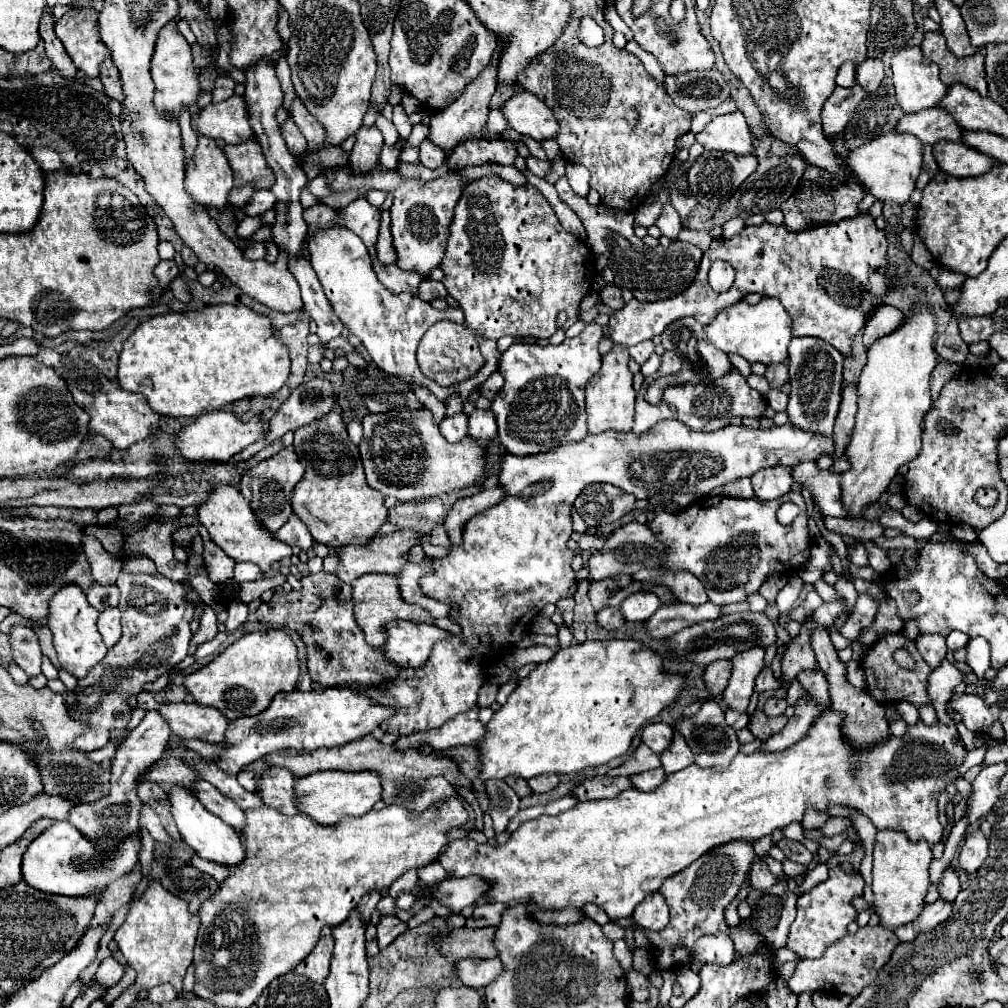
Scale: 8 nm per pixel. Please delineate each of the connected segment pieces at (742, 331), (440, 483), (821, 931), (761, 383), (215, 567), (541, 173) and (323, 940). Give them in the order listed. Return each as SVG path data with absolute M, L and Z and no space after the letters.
M762 297L758 305L748 303L736 303L726 307L718 317L706 327L706 335L714 347L722 349L724 353L736 353L742 355L748 363L782 363L788 359L788 343L792 339L792 321L786 309L782 309L782 303L774 297Z
M428 409L374 413L366 415L362 425L364 439L360 457L366 481L384 497L416 501L464 489L474 489L476 493L482 491L482 481L486 477L486 449L470 435L458 443L448 443Z
M840 865L832 867L826 881L818 883L816 887L798 897L798 915L790 925L788 949L798 953L802 959L818 959L826 951L826 947L830 947L834 941L842 939L848 933L848 923L854 921L858 915L850 901L854 895L862 895L862 889L864 879L856 869L852 873L846 873Z
M750 373L750 375L748 375L748 379L746 379L746 381L748 381L748 385L750 385L750 387L752 389L757 390L760 394L762 394L764 396L770 390L769 383L764 376L759 377L757 375L754 375L754 373Z
M200 525L200 535L204 539L204 563L206 563L206 569L210 573L210 579L214 583L226 583L228 579L234 577L234 561L210 539L210 535L206 533L206 529Z
M528 157L526 159L526 167L536 175L536 177L542 177L542 179L546 179L546 175L552 171L552 161L540 161L540 159L536 159L536 157Z
M324 927L318 945L314 951L294 969L298 975L308 977L314 983L324 983L330 967L330 957L334 949L334 939L332 939L332 927Z

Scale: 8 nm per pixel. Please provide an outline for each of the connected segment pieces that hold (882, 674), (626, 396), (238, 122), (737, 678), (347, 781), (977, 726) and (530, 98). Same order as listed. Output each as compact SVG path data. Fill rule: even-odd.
M888 635L884 639L880 639L878 643L874 643L872 647L866 649L864 657L862 657L862 671L864 671L864 681L866 681L866 687L864 691L870 693L870 697L874 697L878 703L888 703L888 701L908 701L912 703L914 707L922 707L922 705L934 705L930 695L928 695L928 677L932 673L932 669L926 665L926 661L922 661L922 655L918 653L916 649L916 643L914 641L908 641L904 635ZM898 647L904 647L912 653L914 661L916 661L916 669L914 671L906 671L906 669L900 669L894 659L892 659L892 653L898 649Z
M612 345L612 349L602 357L600 371L586 385L586 411L588 411L588 431L602 433L608 429L630 431L634 419L634 401L636 393L632 389L632 373L628 369L628 347Z
M230 97L222 103L210 103L200 111L198 133L210 139L224 139L228 145L238 145L254 137L244 97Z
M752 647L744 653L736 653L732 663L734 663L732 677L730 677L728 687L724 689L722 697L732 711L746 713L748 705L750 705L750 697L754 693L754 679L760 673L760 669L764 667L764 649Z
M318 771L296 781L294 791L300 801L300 811L322 825L334 825L342 815L360 817L366 815L376 801L382 799L382 777L378 773L342 773L342 771Z
M952 695L946 707L960 713L965 726L974 733L988 733L994 723L1000 723L1000 703L986 705L982 695Z
M522 91L510 97L502 105L502 113L512 129L534 141L554 139L558 135L556 117L550 113L548 105L542 99L534 97L534 93L530 91Z

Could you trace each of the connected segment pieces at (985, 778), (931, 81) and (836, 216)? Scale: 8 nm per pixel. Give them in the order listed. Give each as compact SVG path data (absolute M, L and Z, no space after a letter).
M996 763L984 767L980 775L972 781L972 793L966 805L966 815L970 825L976 825L980 819L992 811L994 803L998 801L998 781L1006 771L1006 763Z
M910 47L892 57L892 83L904 113L938 107L948 87L938 77L938 65L928 61L920 47Z
M806 161L806 173L802 177L802 185L794 191L794 195L782 203L782 213L784 213L784 225L790 231L800 231L800 229L810 229L810 227L820 227L828 223L836 223L846 217L856 217L860 201L866 197L864 187L854 181L854 185L838 185L838 181L830 181L830 173L826 169L810 165Z

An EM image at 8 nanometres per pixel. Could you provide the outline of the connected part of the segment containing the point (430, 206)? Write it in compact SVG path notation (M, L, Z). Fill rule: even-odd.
M378 165L376 169L372 169L370 173L366 173L364 177L352 177L348 169L328 169L332 173L332 189L334 193L342 193L342 191L350 191L350 189L358 189L358 195L364 197L368 193L368 185L382 185L384 191L394 195L394 203L390 207L392 213L392 237L394 237L394 249L396 249L396 265L400 269L406 271L416 271L422 273L424 279L428 279L430 271L440 267L442 257L444 257L444 249L446 249L446 241L448 241L448 227L452 223L452 215L454 215L454 205L458 203L464 183L460 177L456 175L448 175L448 177L438 177L434 181L418 181L418 179L410 179L410 181L402 181L398 177L398 173L394 171L382 171L382 167Z

